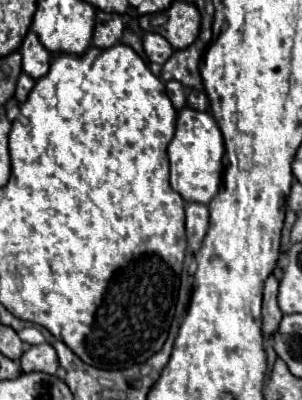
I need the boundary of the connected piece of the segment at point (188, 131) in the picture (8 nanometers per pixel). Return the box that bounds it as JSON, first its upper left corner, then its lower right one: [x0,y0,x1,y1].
[168,106,224,204]

